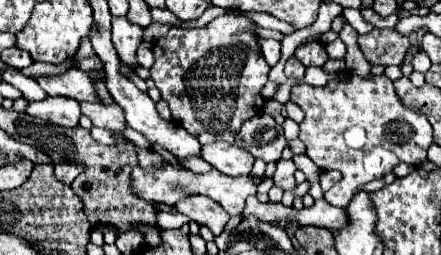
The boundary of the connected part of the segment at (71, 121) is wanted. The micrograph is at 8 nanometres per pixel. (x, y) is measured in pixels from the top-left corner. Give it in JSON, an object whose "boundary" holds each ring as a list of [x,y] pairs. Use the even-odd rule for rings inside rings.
{"boundary":[[[48,96],[46,100],[32,102],[26,108],[28,114],[64,126],[64,128],[74,128],[82,116],[80,112],[80,102],[74,98],[64,98],[64,96]]]}

